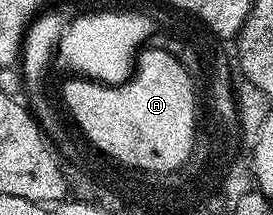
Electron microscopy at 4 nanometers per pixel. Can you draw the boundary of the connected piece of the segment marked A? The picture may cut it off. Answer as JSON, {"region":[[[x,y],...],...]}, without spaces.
{"region":[[[151,47],[140,51],[134,73],[124,84],[100,84],[86,78],[71,78],[66,81],[66,96],[76,113],[81,114],[84,127],[108,151],[121,154],[121,159],[138,162],[147,168],[172,168],[186,157],[186,143],[193,134],[193,116],[197,113],[196,97],[187,88],[187,75],[179,72],[180,63],[176,63],[174,51]]]}

